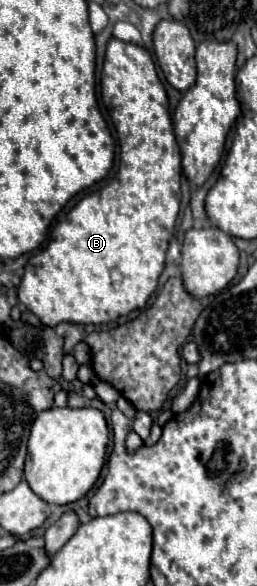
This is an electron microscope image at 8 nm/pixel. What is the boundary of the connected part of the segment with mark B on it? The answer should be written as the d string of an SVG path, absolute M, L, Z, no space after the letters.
M112 38L108 42L108 48L106 48L106 60L104 60L104 70L102 70L100 84L102 84L102 102L106 104L106 108L110 112L110 118L112 118L112 122L116 126L118 140L120 140L120 168L118 168L118 178L115 177L114 180L102 189L84 197L70 211L68 218L64 222L58 222L54 226L52 238L50 238L48 246L40 254L36 254L36 256L32 256L28 260L26 272L24 272L22 282L18 286L18 300L28 310L32 310L42 320L42 324L46 324L50 328L54 328L60 322L74 322L74 324L106 324L106 322L116 322L120 316L128 316L132 310L142 308L148 302L150 294L158 286L158 278L160 278L160 274L164 270L166 248L168 248L168 242L170 242L170 238L174 234L174 224L176 224L176 218L178 218L178 208L180 208L180 148L173 130L166 90L164 90L164 86L162 86L162 82L160 82L160 78L156 74L156 66L152 62L150 52L144 46L128 44L128 42L122 42L118 38Z

